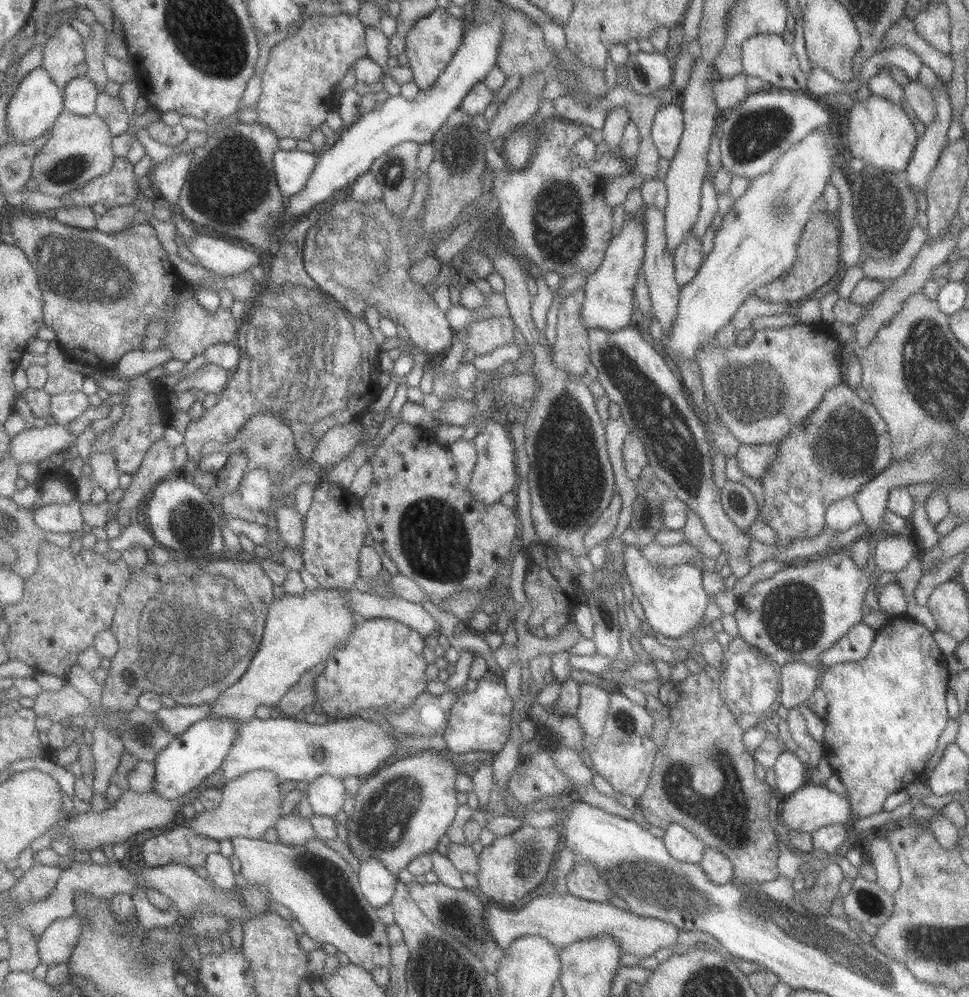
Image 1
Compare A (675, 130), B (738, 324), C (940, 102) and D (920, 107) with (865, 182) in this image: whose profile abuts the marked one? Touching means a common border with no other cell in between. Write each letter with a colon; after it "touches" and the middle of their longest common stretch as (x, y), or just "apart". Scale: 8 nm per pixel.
A: apart
B: apart
C: touches (908, 184)
D: apart

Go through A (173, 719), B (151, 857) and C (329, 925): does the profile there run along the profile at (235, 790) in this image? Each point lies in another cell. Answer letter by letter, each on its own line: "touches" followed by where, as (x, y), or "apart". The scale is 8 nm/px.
A: apart
B: touches (198, 832)
C: touches (246, 837)

